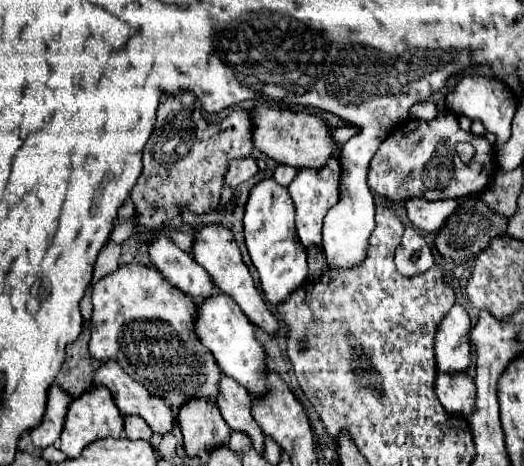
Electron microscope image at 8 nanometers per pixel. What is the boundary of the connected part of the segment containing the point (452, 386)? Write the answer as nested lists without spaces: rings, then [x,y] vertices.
[[[456,372],[454,376],[438,374],[434,388],[442,406],[452,414],[468,416],[470,410],[474,408],[476,384],[466,372]]]

